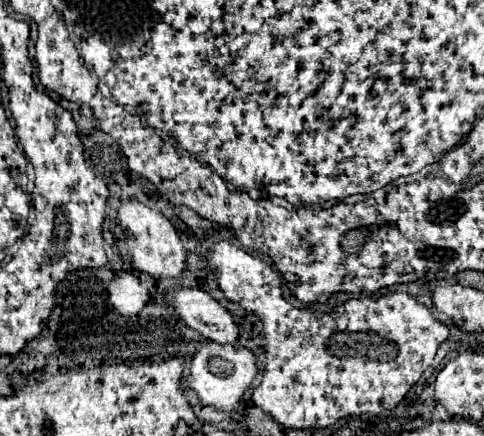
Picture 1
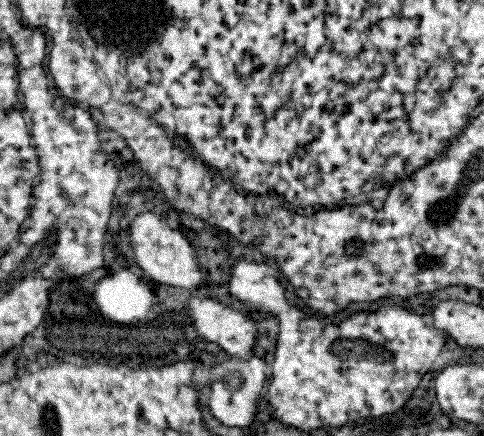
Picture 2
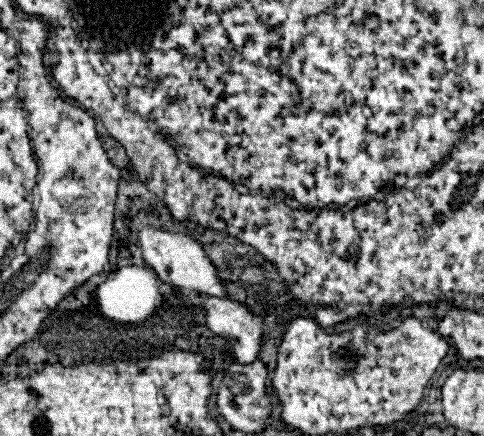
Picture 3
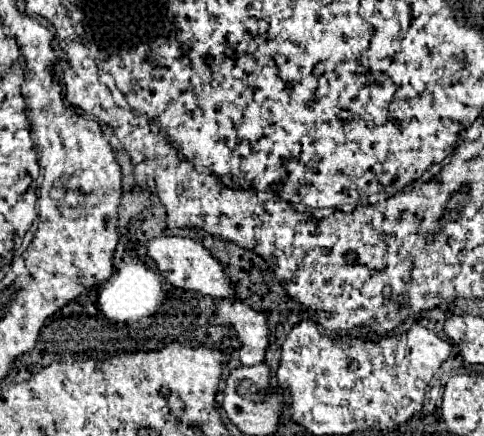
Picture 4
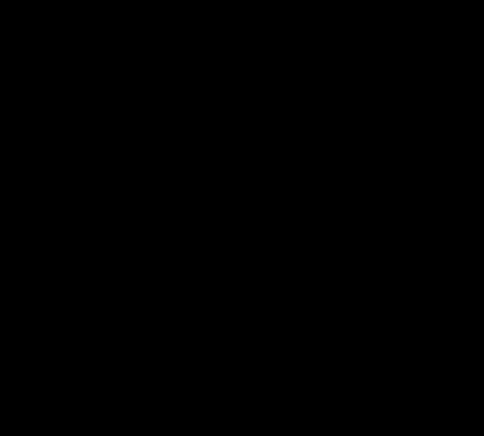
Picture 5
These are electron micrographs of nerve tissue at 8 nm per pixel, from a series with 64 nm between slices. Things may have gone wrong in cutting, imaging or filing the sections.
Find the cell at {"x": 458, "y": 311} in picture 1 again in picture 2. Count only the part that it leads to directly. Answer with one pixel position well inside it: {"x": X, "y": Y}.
{"x": 469, "y": 325}

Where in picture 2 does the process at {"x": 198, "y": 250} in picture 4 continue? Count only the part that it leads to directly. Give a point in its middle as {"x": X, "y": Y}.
{"x": 165, "y": 256}

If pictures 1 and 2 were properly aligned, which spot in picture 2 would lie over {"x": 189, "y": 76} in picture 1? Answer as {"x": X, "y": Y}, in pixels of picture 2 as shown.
{"x": 199, "y": 78}

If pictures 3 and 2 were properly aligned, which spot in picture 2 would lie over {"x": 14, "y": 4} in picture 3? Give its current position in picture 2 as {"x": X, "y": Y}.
{"x": 16, "y": 14}

